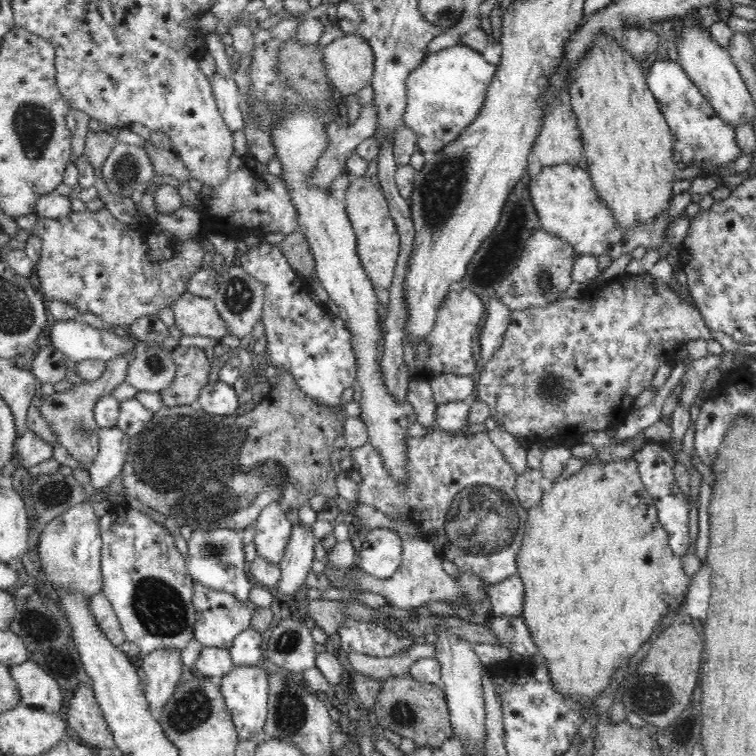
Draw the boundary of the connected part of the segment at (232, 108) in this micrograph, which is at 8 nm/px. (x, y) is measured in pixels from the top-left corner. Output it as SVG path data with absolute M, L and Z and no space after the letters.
M217 70L213 75L206 77L210 79L216 106L228 129L232 133L244 131L244 118L242 117L242 112L240 112L241 96L238 92L236 81L233 77L224 78Z

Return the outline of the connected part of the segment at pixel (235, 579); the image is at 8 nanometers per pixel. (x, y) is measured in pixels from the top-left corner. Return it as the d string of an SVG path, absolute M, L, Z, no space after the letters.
M228 528L194 531L187 542L188 556L186 559L186 567L193 580L208 589L228 592L243 603L249 601L250 591L256 582L248 574L242 540L241 532Z

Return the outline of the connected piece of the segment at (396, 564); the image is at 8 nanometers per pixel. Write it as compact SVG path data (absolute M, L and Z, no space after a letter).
M378 528L362 540L358 567L363 572L376 578L387 579L400 568L403 546L398 533Z

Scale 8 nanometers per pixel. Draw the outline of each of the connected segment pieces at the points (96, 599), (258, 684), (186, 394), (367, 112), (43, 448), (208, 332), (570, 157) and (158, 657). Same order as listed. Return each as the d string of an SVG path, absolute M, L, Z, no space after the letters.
M102 591L94 594L91 598L92 615L98 621L100 630L104 631L106 637L117 647L126 641L126 635L120 626L120 621L114 612L107 596Z
M240 665L223 676L220 693L224 695L224 703L232 713L232 721L236 725L239 740L250 740L256 737L257 732L264 728L268 716L268 672L260 665Z
M179 345L172 350L177 366L174 382L167 389L160 390L162 402L166 407L189 405L200 396L201 390L208 384L208 373L212 369L211 360L205 350L196 346L184 347Z
M374 100L361 108L360 117L353 124L342 127L331 127L328 130L329 140L326 150L311 170L307 182L318 188L329 188L332 181L344 170L345 161L358 144L374 136L379 126L378 106Z
M26 432L15 440L14 461L17 465L30 469L40 462L53 458L54 449L34 432Z
M186 292L171 306L175 325L183 334L207 336L221 341L228 334L228 325L222 320L214 301Z
M563 100L560 106L549 111L532 152L543 166L574 165L583 155L583 142L570 100Z
M158 648L144 656L141 666L146 673L145 697L152 708L162 710L181 681L181 653L177 648Z

